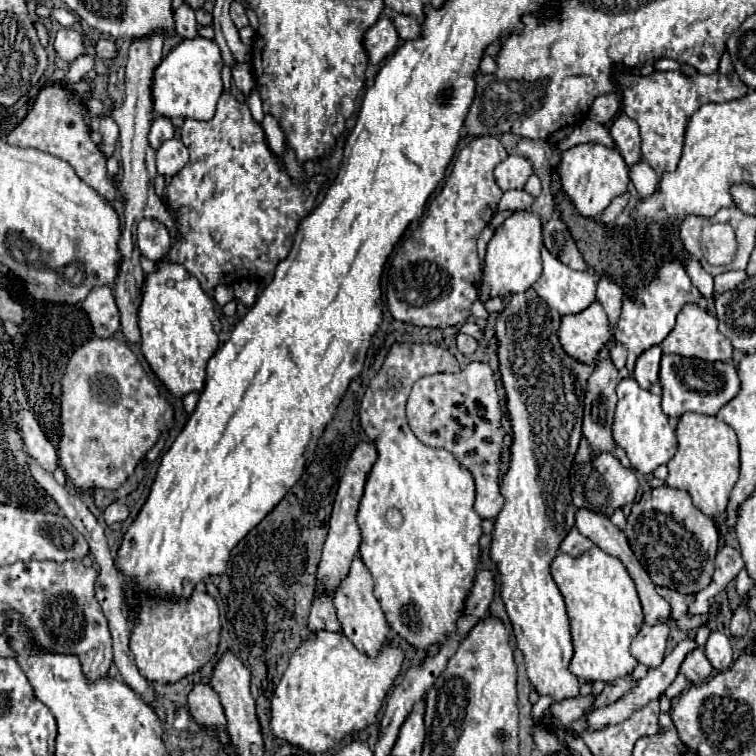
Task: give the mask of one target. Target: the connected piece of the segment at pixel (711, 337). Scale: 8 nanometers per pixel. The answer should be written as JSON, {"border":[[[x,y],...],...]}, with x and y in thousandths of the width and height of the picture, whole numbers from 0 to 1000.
{"border":[[[907,402],[899,410],[892,437],[876,450],[873,460],[876,460],[878,468],[899,468],[899,471],[929,474],[929,476],[939,476],[939,479],[968,476],[968,466],[971,466],[966,450],[960,450],[960,444],[955,444],[950,439],[950,423],[947,423],[947,418],[942,418],[939,413],[929,410],[923,402]]]}

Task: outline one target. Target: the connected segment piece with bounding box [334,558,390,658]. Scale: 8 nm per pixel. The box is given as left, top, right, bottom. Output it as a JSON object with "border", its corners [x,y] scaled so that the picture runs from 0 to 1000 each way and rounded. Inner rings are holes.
{"border":[[[471,738],[463,749],[460,762],[452,767],[452,772],[447,775],[447,780],[442,786],[442,802],[444,802],[444,812],[447,812],[447,820],[452,825],[455,841],[479,865],[484,865],[489,870],[500,868],[503,857],[513,849],[513,836],[516,836],[516,828],[508,817],[508,810],[503,807],[503,799],[492,786],[492,775],[495,775],[495,770],[492,770],[492,762],[489,762],[487,751],[481,749],[481,743],[476,738]]]}

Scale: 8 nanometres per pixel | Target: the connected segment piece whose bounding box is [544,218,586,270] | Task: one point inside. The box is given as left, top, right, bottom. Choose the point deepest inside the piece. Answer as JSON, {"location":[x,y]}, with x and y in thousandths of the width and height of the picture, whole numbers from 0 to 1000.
{"location":[737,316]}

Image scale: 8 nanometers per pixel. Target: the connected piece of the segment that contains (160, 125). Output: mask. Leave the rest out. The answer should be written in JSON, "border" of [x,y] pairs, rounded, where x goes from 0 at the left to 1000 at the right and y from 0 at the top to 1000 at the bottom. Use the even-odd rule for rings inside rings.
{"border":[[[209,153],[204,161],[201,161],[201,169],[198,169],[198,177],[196,177],[196,190],[198,196],[209,196],[214,188],[225,185],[230,180],[230,167],[222,156],[217,153]]]}

